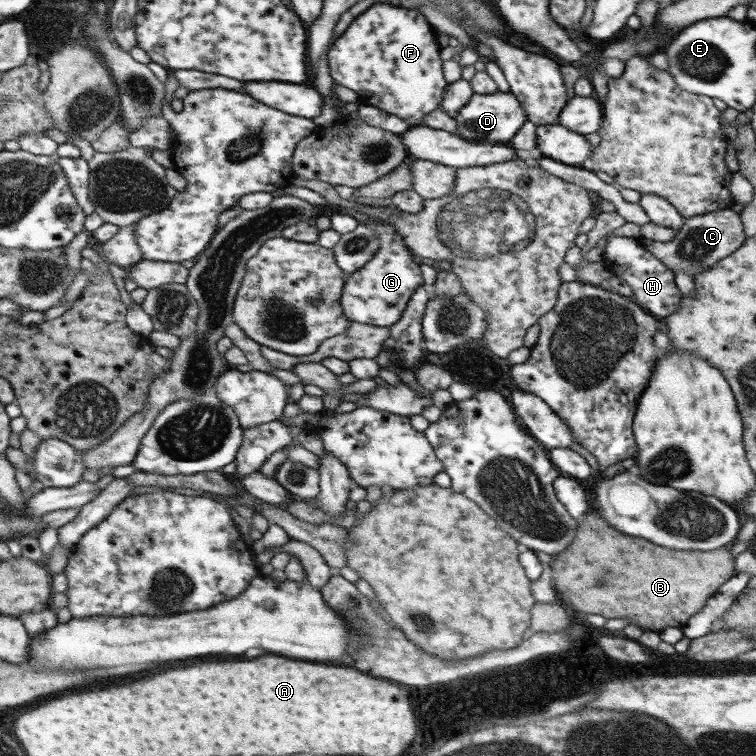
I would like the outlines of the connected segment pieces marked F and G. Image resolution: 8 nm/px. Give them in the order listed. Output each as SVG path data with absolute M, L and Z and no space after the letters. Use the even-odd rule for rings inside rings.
M375 4L356 16L349 26L332 42L327 51L327 64L332 82L356 92L360 102L371 105L387 114L398 116L413 127L423 124L423 118L440 104L447 85L442 75L441 47L437 43L433 27L417 10Z
M359 222L376 232L379 248L360 268L344 279L339 304L346 319L350 322L370 324L376 327L390 327L399 320L411 293L421 287L420 264L416 257L405 247L394 226L388 222Z

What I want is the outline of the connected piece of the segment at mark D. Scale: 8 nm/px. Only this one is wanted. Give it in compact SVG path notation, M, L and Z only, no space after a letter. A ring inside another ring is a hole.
M509 92L479 93L469 97L454 118L457 136L475 144L508 143L515 131L526 121L524 110L519 101Z

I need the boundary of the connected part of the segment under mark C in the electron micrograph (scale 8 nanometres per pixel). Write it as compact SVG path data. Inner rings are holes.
M730 208L714 210L705 214L683 217L683 224L669 241L654 241L638 238L652 255L672 272L681 271L694 278L696 272L708 269L719 259L729 256L746 239L742 229L740 213Z

